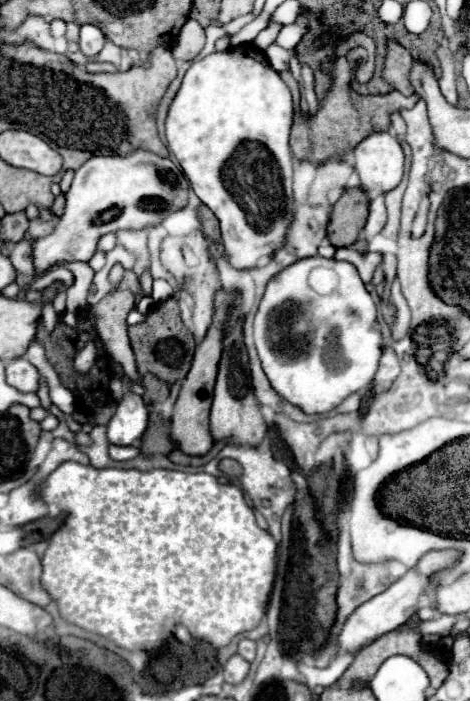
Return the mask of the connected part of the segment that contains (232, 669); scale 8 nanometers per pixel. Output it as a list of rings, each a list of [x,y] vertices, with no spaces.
[[[233,654],[223,666],[223,676],[225,676],[225,682],[229,684],[239,684],[247,676],[247,672],[249,672],[249,662],[239,654]]]

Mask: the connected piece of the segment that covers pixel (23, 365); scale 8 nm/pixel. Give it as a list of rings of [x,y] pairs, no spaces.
[[[15,358],[11,362],[7,362],[5,366],[7,372],[7,382],[17,388],[19,392],[27,394],[27,392],[37,392],[39,390],[39,370],[25,358]]]

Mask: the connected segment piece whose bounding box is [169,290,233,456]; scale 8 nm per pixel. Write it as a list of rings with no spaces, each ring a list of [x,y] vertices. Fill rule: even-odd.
[[[219,290],[215,294],[215,316],[213,316],[213,322],[211,322],[205,338],[197,344],[193,366],[191,366],[187,378],[183,380],[183,386],[181,386],[177,402],[175,402],[169,438],[177,444],[177,448],[183,454],[189,454],[189,456],[203,456],[213,446],[213,438],[209,434],[209,410],[211,410],[211,402],[213,402],[213,388],[215,388],[219,360],[221,360],[221,352],[223,352],[225,320],[227,320],[227,310],[231,308],[231,302],[233,302],[233,298],[227,300],[227,292],[225,290]]]

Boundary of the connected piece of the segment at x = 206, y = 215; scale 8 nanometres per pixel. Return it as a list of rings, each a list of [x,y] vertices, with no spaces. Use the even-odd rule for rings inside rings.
[[[201,204],[199,206],[199,218],[201,218],[201,228],[203,228],[203,232],[205,232],[205,236],[213,242],[213,244],[217,244],[217,242],[221,242],[221,232],[219,232],[219,220],[215,218],[215,214],[205,206],[205,204]]]

